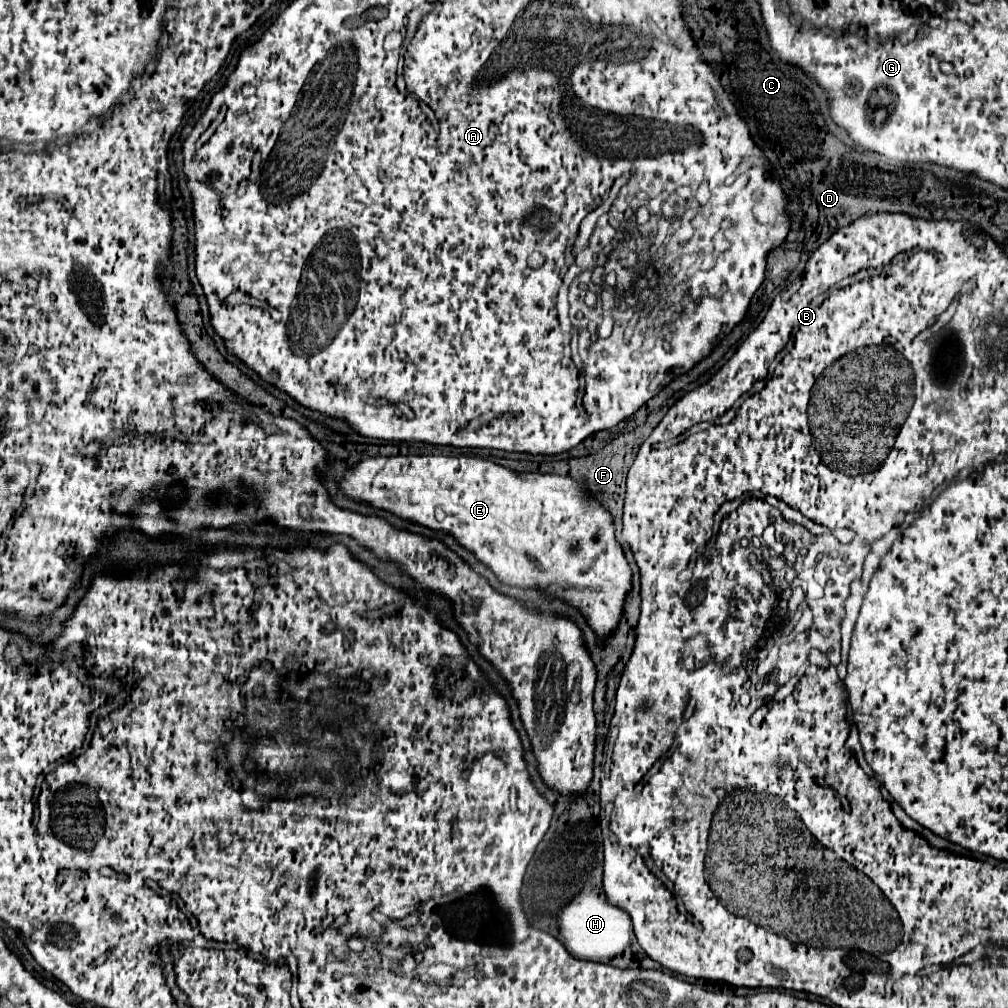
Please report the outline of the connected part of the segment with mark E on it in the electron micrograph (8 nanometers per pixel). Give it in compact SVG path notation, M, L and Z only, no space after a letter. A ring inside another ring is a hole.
M465 455L377 456L345 472L341 488L355 500L369 502L375 508L389 510L421 526L453 534L459 544L475 552L503 584L549 586L551 592L577 606L599 636L607 636L621 618L625 594L631 588L631 568L615 538L609 512L595 504L569 475L515 472L489 459Z

